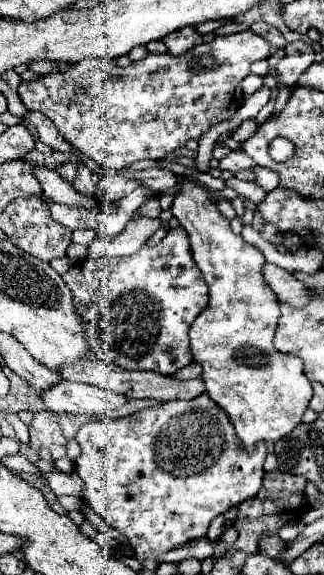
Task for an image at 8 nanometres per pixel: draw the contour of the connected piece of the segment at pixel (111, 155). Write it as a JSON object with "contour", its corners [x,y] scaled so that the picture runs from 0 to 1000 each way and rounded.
{"contour":[[[778,52],[667,63],[654,73],[593,83],[568,97],[525,94],[457,94],[457,101],[407,108],[389,118],[358,115],[358,104],[253,104],[191,129],[130,132],[105,143],[68,143],[56,150],[56,167],[86,191],[123,191],[148,202],[191,237],[272,275],[302,285],[370,296],[420,278],[488,278],[519,264],[562,257],[574,243],[617,240],[648,219],[704,209],[741,188],[741,153],[747,139],[772,129],[772,115],[796,104],[833,97],[833,77]]]}

